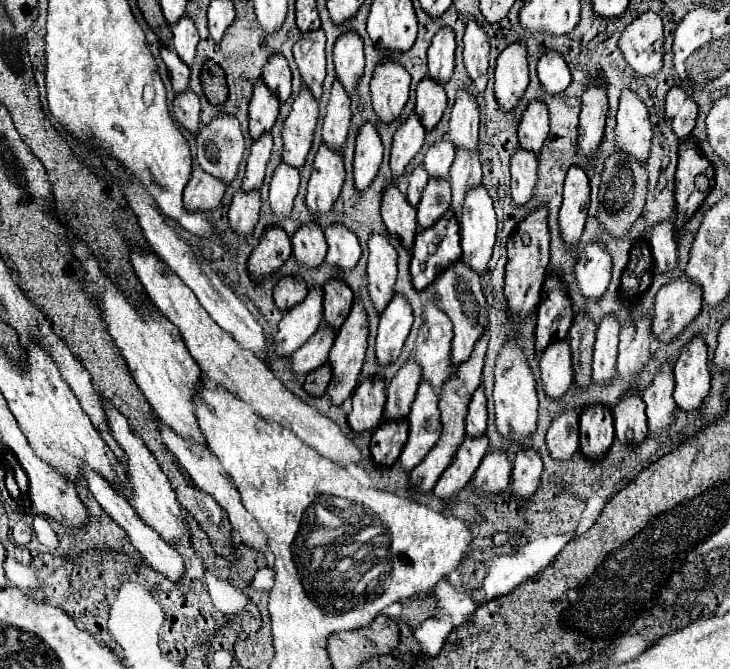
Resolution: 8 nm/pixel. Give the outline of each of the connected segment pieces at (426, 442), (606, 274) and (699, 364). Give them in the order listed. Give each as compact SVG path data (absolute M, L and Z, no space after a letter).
M422 382L408 416L408 440L398 458L404 472L416 468L440 438L438 396L430 384Z
M588 244L576 262L578 290L590 302L598 302L606 292L612 274L612 260L598 244Z
M692 338L674 364L674 400L680 410L700 410L710 390L710 372L706 358L706 344L700 338Z

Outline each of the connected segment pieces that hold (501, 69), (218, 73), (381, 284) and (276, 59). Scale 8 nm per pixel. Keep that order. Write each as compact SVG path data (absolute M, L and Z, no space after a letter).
M510 44L496 62L494 94L502 112L512 112L528 86L528 62L526 48L522 44Z
M206 62L200 78L204 94L210 100L210 104L224 104L228 98L228 84L224 78L224 70L214 62Z
M372 234L368 240L370 256L368 256L368 294L372 298L372 304L378 314L384 312L384 308L390 304L394 296L394 284L396 284L396 250L392 244L380 236Z
M272 56L266 62L262 80L266 86L270 86L270 92L274 92L280 102L286 102L290 98L292 74L290 74L290 68L284 56Z

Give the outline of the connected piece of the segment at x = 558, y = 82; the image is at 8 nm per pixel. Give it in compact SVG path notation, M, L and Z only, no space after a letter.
M546 52L538 62L538 78L550 96L562 94L570 84L570 70L564 58L556 52Z

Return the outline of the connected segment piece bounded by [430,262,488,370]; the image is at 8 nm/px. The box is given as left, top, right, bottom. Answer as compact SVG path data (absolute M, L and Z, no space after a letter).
M456 262L454 266L450 266L448 270L444 270L432 284L432 294L438 298L438 306L450 316L452 324L454 324L454 340L452 340L452 368L456 370L460 364L464 364L466 360L470 360L470 354L474 350L474 344L478 342L478 338L482 338L482 334L488 328L488 306L486 306L486 298L484 292L480 288L480 278L478 274L462 264Z

